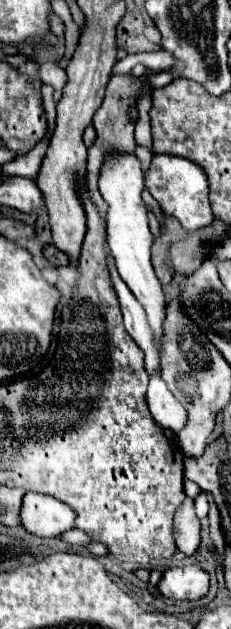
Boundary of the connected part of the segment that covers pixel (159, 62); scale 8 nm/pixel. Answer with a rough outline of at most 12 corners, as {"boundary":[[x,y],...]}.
{"boundary":[[166,50],[134,54],[136,64],[156,72],[176,66],[176,56]]}

